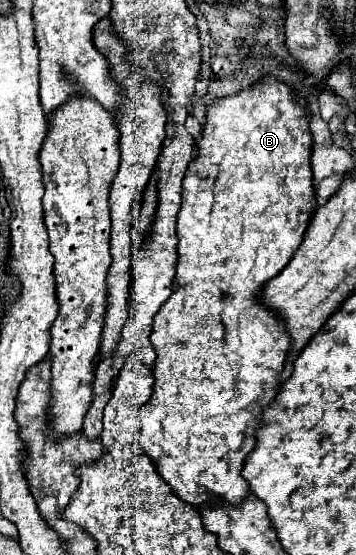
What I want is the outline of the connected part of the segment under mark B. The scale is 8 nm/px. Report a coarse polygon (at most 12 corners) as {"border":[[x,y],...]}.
{"border":[[305,98],[211,100],[153,320],[143,450],[239,504],[315,214]]}

